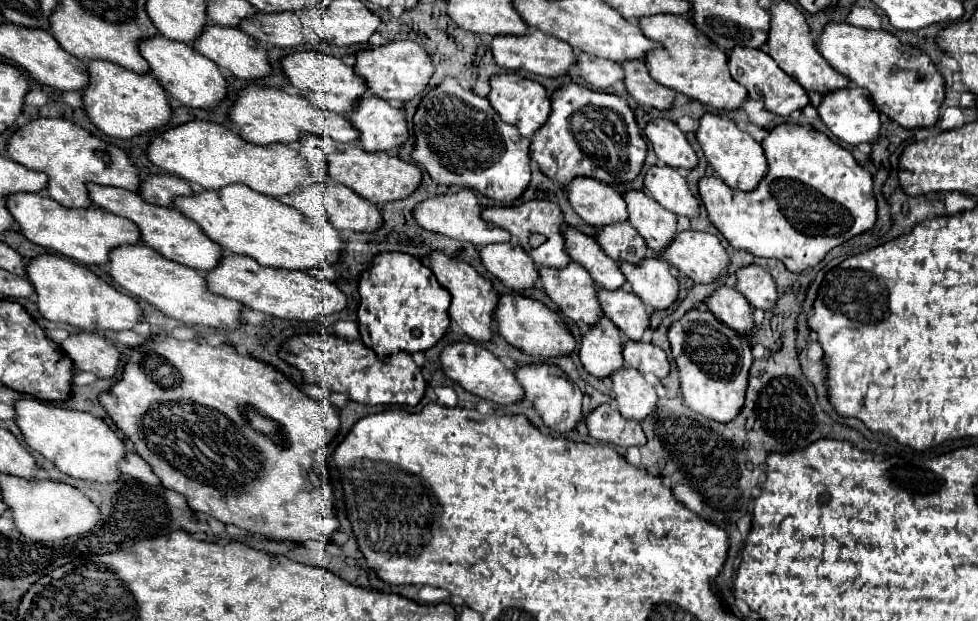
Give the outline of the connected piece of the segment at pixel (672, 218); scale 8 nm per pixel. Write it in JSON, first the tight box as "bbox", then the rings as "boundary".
{"bbox":[623,189,677,257],"boundary":[[[629,189],[623,193],[623,199],[627,203],[629,211],[629,223],[637,229],[637,233],[645,239],[647,247],[651,247],[655,257],[673,241],[673,235],[677,233],[677,215],[667,213],[655,199],[651,199],[643,191]]]}

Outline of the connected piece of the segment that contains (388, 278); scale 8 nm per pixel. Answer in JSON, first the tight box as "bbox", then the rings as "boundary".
{"bbox":[357,251,451,357],"boundary":[[[383,251],[377,253],[369,267],[359,275],[359,309],[357,309],[357,319],[359,319],[359,333],[361,333],[361,341],[373,349],[379,357],[387,357],[395,351],[407,351],[407,353],[415,353],[415,351],[425,351],[429,347],[433,347],[443,333],[449,327],[449,303],[451,303],[451,295],[447,293],[447,289],[443,289],[433,271],[419,261],[413,255],[407,253],[395,253],[395,251]]]}

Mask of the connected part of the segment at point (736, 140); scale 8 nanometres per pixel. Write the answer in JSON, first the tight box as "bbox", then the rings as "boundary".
{"bbox":[695,113,767,191],"boundary":[[[705,113],[699,119],[699,127],[695,137],[709,161],[709,165],[717,171],[717,175],[731,187],[739,191],[751,191],[757,187],[761,177],[767,171],[767,159],[761,145],[745,131],[741,131],[731,119],[721,119],[715,113]]]}

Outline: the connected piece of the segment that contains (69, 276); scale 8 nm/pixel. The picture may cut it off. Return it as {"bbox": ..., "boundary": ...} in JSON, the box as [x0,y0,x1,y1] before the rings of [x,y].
{"bbox":[27,253,141,331],"boundary":[[[43,253],[29,259],[27,279],[31,279],[35,289],[39,313],[53,323],[73,325],[81,331],[123,331],[131,329],[141,319],[141,307],[133,297],[117,291],[83,265],[77,265],[65,257]]]}

